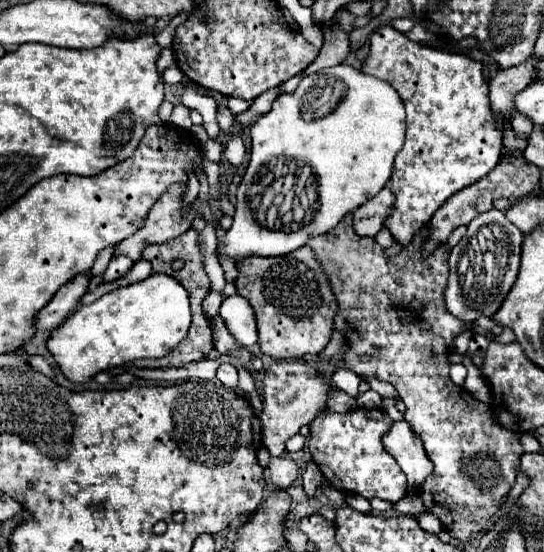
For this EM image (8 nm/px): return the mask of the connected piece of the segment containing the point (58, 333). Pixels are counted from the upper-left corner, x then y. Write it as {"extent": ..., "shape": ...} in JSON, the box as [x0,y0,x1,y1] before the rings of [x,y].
{"extent":[46,273,188,383],"shape":[[[152,273],[144,281],[114,289],[92,305],[76,309],[60,329],[50,333],[46,347],[70,381],[82,383],[108,367],[120,367],[142,357],[164,357],[186,337],[188,327],[188,291],[174,277]]]}

